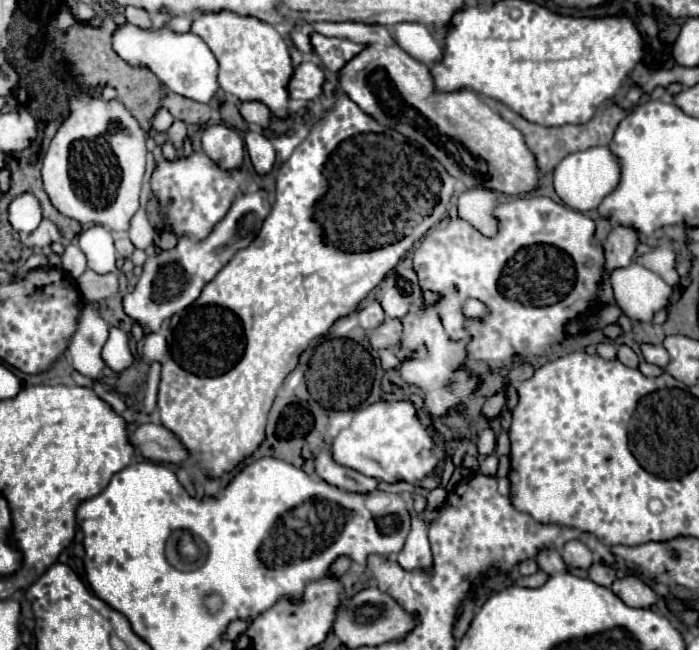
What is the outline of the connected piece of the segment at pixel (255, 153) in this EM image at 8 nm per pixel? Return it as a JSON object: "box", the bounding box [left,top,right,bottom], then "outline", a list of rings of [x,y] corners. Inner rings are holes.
{"box":[244,130,274,174],"outline":[[[248,130],[244,134],[244,142],[250,154],[250,160],[254,164],[254,170],[258,174],[270,172],[274,164],[274,148],[272,148],[270,138],[262,130]]]}

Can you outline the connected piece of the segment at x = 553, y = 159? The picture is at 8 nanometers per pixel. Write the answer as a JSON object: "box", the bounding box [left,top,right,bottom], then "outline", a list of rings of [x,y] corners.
{"box":[496,104,626,174],"outline":[[[496,104],[496,108],[502,114],[502,118],[506,118],[508,122],[512,122],[524,134],[528,148],[536,154],[540,174],[552,172],[556,168],[556,164],[562,158],[566,158],[568,154],[572,154],[572,152],[586,150],[586,148],[592,148],[592,146],[608,146],[610,140],[612,140],[612,136],[614,136],[614,130],[616,130],[618,122],[626,116],[626,112],[622,108],[610,106],[610,108],[604,108],[604,110],[596,112],[596,116],[590,122],[586,122],[586,124],[580,124],[580,126],[560,126],[560,128],[544,128],[544,126],[538,126],[538,124],[532,124],[532,122],[520,118],[512,110],[508,110],[504,104]]]}

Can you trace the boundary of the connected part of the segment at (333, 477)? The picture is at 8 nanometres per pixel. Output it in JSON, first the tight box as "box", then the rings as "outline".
{"box":[316,442,378,492],"outline":[[[330,442],[320,448],[318,456],[316,456],[316,474],[326,480],[332,486],[338,486],[342,490],[348,492],[372,492],[378,488],[378,478],[370,478],[364,476],[348,466],[342,466],[338,462],[334,462],[332,454],[330,454]]]}

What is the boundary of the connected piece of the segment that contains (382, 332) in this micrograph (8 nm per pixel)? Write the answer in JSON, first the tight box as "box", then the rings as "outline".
{"box":[368,318,402,350],"outline":[[[386,318],[386,322],[378,330],[370,332],[368,336],[370,336],[370,344],[376,350],[382,350],[388,346],[398,346],[398,342],[402,342],[402,322]]]}

